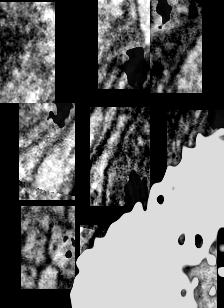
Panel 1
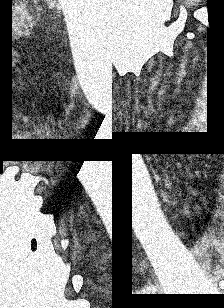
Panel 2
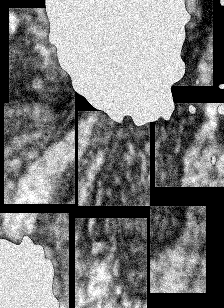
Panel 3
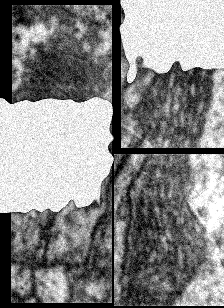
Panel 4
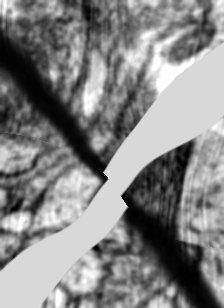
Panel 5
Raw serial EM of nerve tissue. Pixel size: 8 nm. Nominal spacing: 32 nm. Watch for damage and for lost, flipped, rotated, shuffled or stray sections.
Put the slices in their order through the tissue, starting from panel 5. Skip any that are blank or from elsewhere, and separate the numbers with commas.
5, 4, 2, 1, 3

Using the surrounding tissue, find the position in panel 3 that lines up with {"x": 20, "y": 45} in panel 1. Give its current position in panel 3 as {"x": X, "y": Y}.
{"x": 51, "y": 60}

